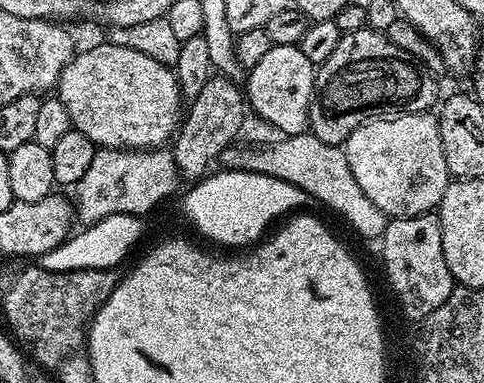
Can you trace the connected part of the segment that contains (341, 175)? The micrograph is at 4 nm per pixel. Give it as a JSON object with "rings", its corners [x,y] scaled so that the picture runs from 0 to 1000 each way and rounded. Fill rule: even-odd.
{"rings":[[[632,342],[574,360],[572,371],[543,384],[494,384],[483,373],[463,386],[450,410],[455,439],[467,446],[506,446],[550,454],[618,488],[661,533],[700,556],[758,624],[781,627],[795,608],[802,569],[787,554],[733,470],[717,426],[713,392],[696,379],[671,376]]]}

